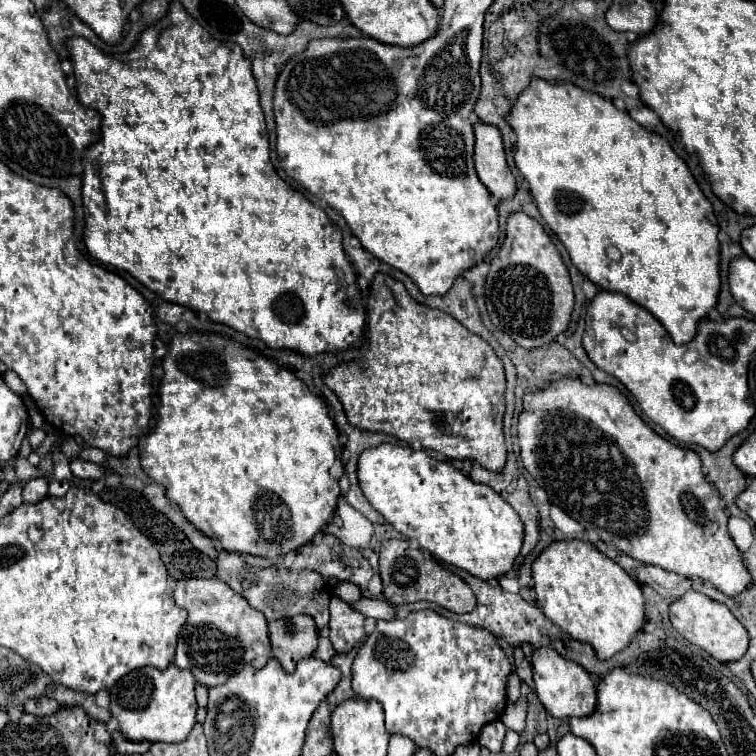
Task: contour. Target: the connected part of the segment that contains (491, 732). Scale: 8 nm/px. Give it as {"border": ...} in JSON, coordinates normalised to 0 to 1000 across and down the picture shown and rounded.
{"border":[[[663,952],[642,958],[642,963],[636,966],[636,974],[631,976],[634,987],[647,989],[649,995],[660,995],[663,984],[665,984],[665,976],[668,976],[668,966],[671,963],[668,963],[668,958]]]}

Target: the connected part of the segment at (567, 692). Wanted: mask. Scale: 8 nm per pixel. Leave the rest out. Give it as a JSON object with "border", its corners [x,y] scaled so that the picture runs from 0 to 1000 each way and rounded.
{"border":[[[705,857],[702,868],[702,886],[705,886],[705,902],[708,902],[708,915],[716,931],[724,937],[724,942],[734,950],[755,950],[755,947],[774,947],[784,942],[787,937],[787,902],[782,894],[761,878],[758,873],[745,870],[737,860],[731,857]]]}

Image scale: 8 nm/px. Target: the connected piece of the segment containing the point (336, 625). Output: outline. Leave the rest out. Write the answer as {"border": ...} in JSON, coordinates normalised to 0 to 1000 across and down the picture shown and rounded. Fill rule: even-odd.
{"border":[[[448,788],[438,791],[435,807],[438,807],[435,844],[446,862],[462,862],[472,849],[478,849],[483,844],[483,836],[480,836],[483,815],[478,815],[478,810],[467,807]]]}

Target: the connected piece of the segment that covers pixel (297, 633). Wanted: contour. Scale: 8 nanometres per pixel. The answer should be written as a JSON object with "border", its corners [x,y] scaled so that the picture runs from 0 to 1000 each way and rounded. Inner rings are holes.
{"border":[[[388,815],[356,825],[361,868],[377,889],[388,889],[393,873],[406,870],[419,857],[419,828],[411,815]]]}

